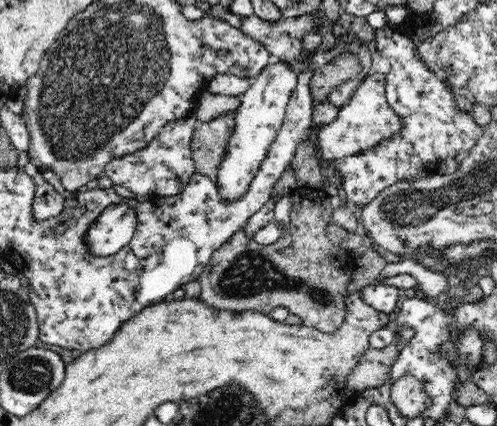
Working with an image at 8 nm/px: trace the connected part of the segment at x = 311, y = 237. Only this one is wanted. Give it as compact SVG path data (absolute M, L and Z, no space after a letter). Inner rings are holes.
M309 190L301 200L295 202L293 212L290 212L289 228L283 236L268 245L256 243L253 238L243 232L233 233L233 236L221 248L218 248L203 267L198 281L201 285L200 298L213 308L222 311L259 311L265 315L273 308L288 308L291 314L301 318L303 325L311 325L321 332L333 333L345 320L345 298L347 286L351 282L351 273L355 269L355 256L350 251L341 250L327 237L326 229L332 222L333 207L325 196L321 212L321 194Z

